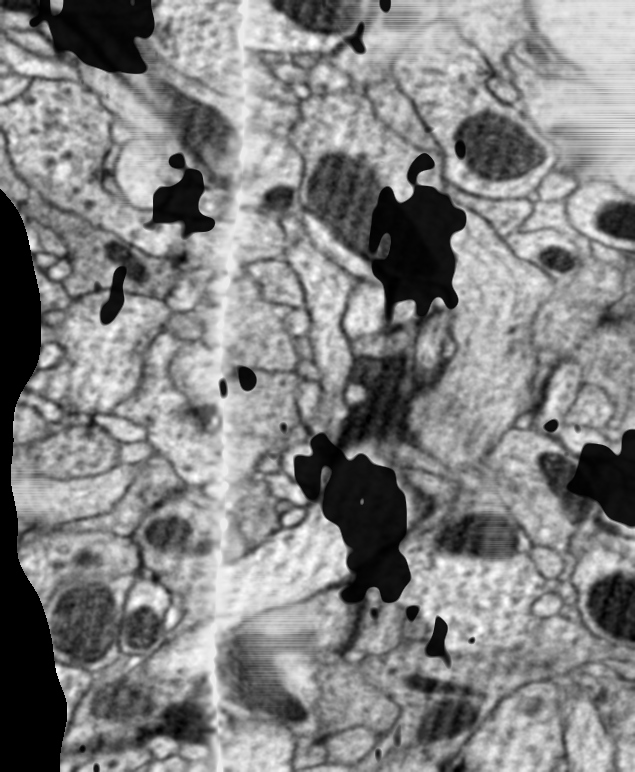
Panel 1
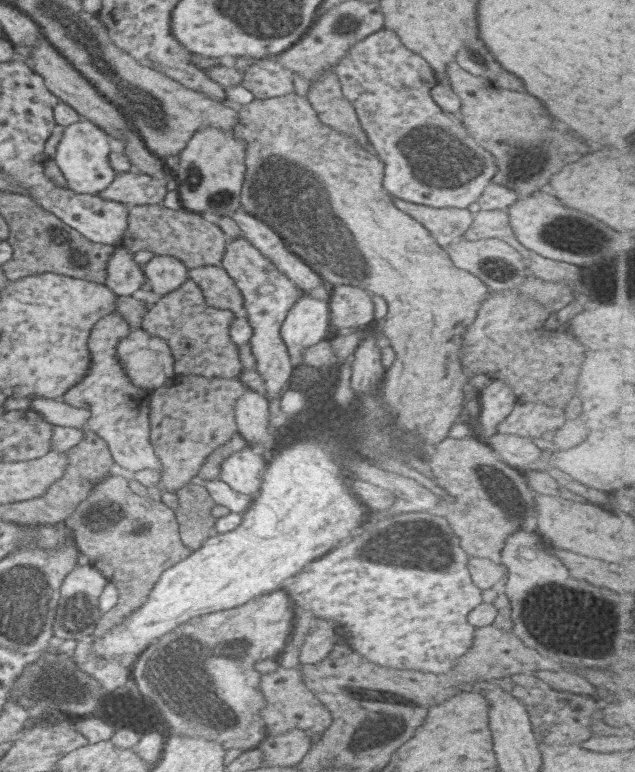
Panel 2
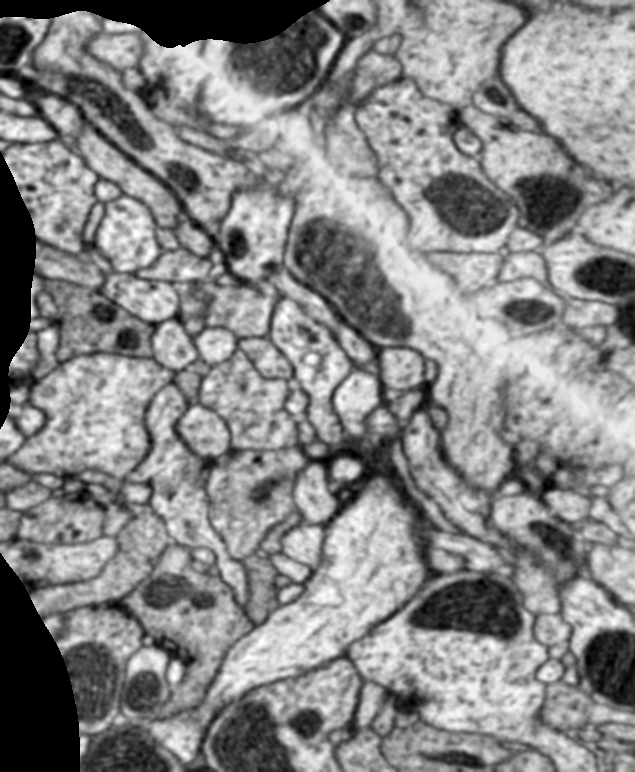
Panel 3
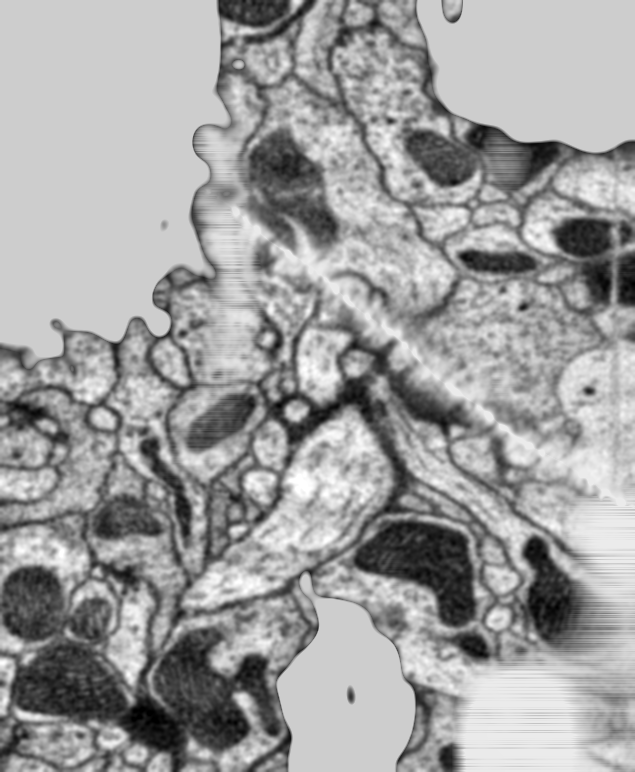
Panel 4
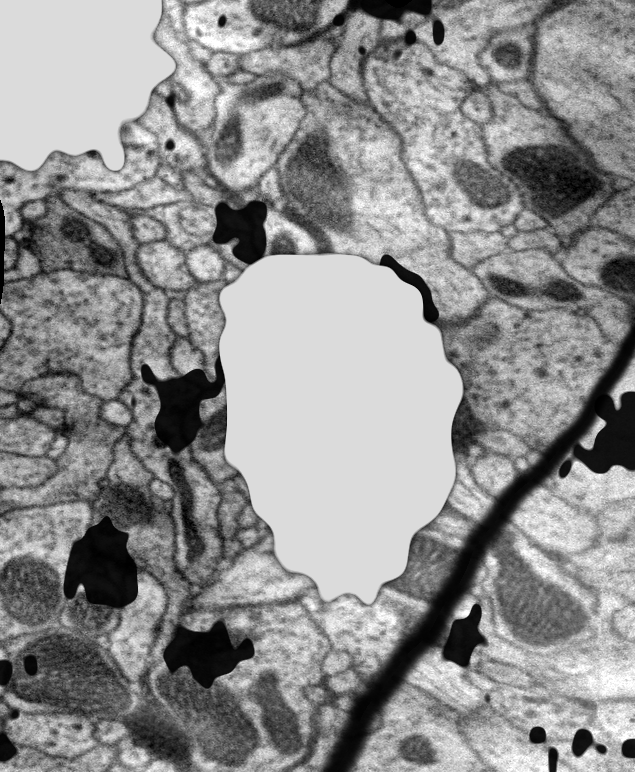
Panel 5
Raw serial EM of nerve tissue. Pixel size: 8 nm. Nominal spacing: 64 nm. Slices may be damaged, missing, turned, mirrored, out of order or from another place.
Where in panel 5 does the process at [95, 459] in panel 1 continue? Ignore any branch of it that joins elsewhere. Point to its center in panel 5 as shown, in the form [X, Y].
[25, 436]

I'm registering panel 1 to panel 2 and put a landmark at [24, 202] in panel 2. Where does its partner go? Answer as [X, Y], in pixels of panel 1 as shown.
[83, 219]

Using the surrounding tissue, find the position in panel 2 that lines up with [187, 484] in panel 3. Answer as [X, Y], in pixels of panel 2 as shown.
[133, 409]

